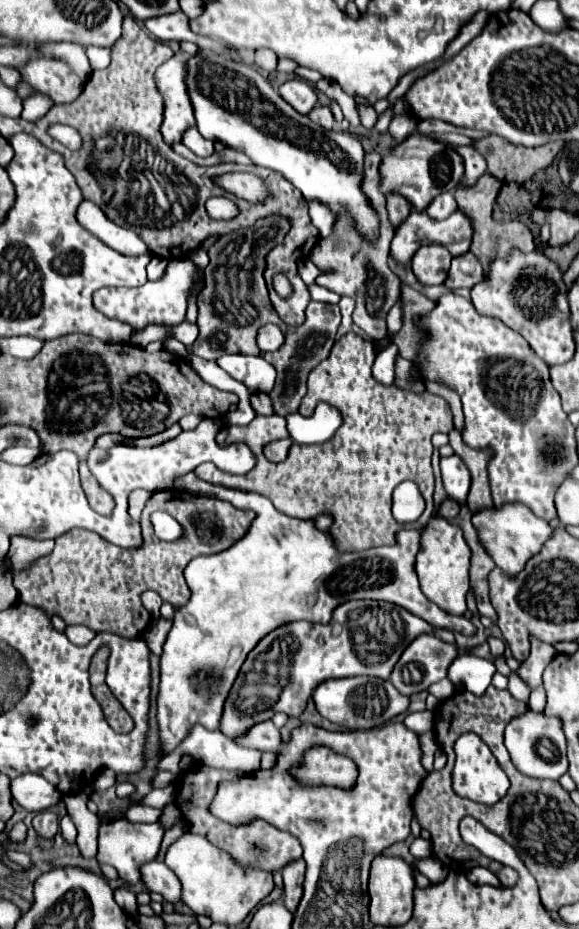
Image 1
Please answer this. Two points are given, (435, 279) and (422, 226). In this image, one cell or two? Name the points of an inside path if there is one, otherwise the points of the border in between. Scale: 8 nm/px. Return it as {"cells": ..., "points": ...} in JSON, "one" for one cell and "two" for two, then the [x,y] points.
{"cells":"two","points":[[411,265],[413,255],[417,252],[417,249],[425,245],[442,245],[449,250],[452,257]]}

